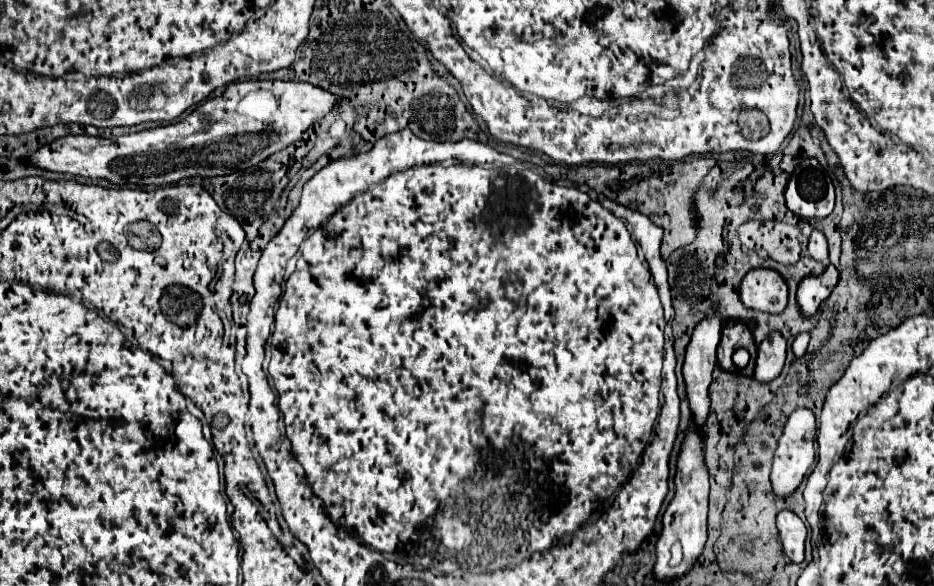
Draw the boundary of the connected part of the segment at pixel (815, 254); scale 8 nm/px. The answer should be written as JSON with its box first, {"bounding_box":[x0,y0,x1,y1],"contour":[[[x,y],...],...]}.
{"bounding_box":[808,230,830,266],"contour":[[[812,230],[810,234],[810,244],[808,244],[808,254],[820,262],[822,266],[828,266],[830,264],[830,258],[828,258],[828,244],[826,244],[826,238],[822,232],[818,230]]]}

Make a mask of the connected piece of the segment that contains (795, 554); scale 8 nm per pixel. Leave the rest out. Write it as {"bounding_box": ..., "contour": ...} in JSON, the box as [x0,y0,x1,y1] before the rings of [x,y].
{"bounding_box":[776,510,806,564],"contour":[[[780,510],[776,516],[776,526],[780,532],[780,542],[784,554],[800,564],[804,560],[804,540],[806,540],[806,526],[792,510]]]}

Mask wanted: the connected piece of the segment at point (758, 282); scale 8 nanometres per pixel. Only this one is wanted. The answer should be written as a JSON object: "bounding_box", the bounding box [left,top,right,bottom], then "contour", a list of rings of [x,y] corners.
{"bounding_box":[740,268,788,314],"contour":[[[756,268],[744,276],[740,284],[740,300],[750,310],[780,314],[786,308],[788,288],[780,274]]]}

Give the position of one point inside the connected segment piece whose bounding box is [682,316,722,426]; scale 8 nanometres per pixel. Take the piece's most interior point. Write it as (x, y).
(701, 353)

